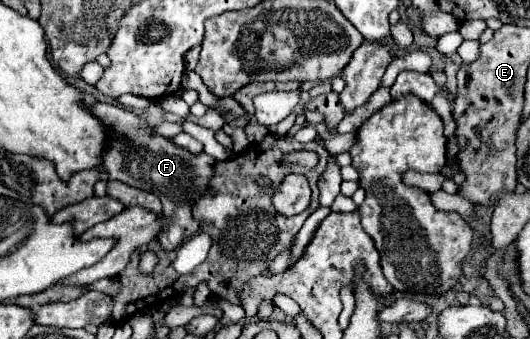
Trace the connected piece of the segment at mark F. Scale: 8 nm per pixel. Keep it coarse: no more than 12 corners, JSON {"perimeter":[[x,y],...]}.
{"perimeter":[[96,103],[114,129],[108,179],[164,195],[164,249],[200,231],[214,157],[154,137],[128,109]]}

